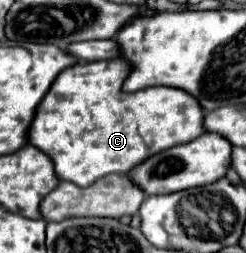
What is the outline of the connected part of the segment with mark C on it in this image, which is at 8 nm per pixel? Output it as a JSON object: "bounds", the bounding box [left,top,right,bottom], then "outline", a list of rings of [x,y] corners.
{"bounds":[29,58,205,188],"outline":[[[121,58],[105,62],[77,62],[73,68],[65,68],[65,72],[57,76],[53,88],[49,88],[45,100],[41,106],[37,106],[37,118],[33,118],[33,128],[29,128],[29,144],[51,158],[59,180],[85,188],[101,176],[113,172],[125,174],[145,158],[163,152],[165,148],[191,142],[205,132],[203,110],[199,102],[183,90],[157,86],[139,90],[135,94],[121,92],[121,84],[129,76],[129,70],[129,64]]]}

